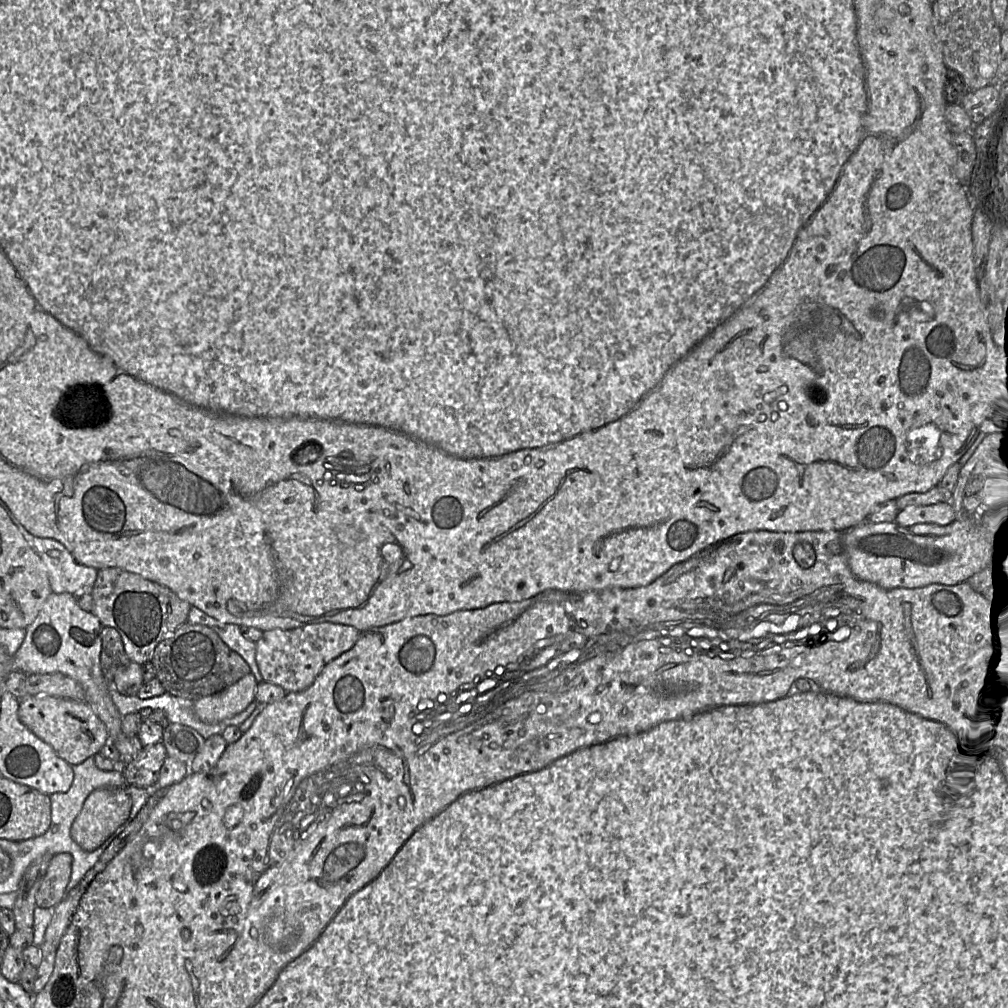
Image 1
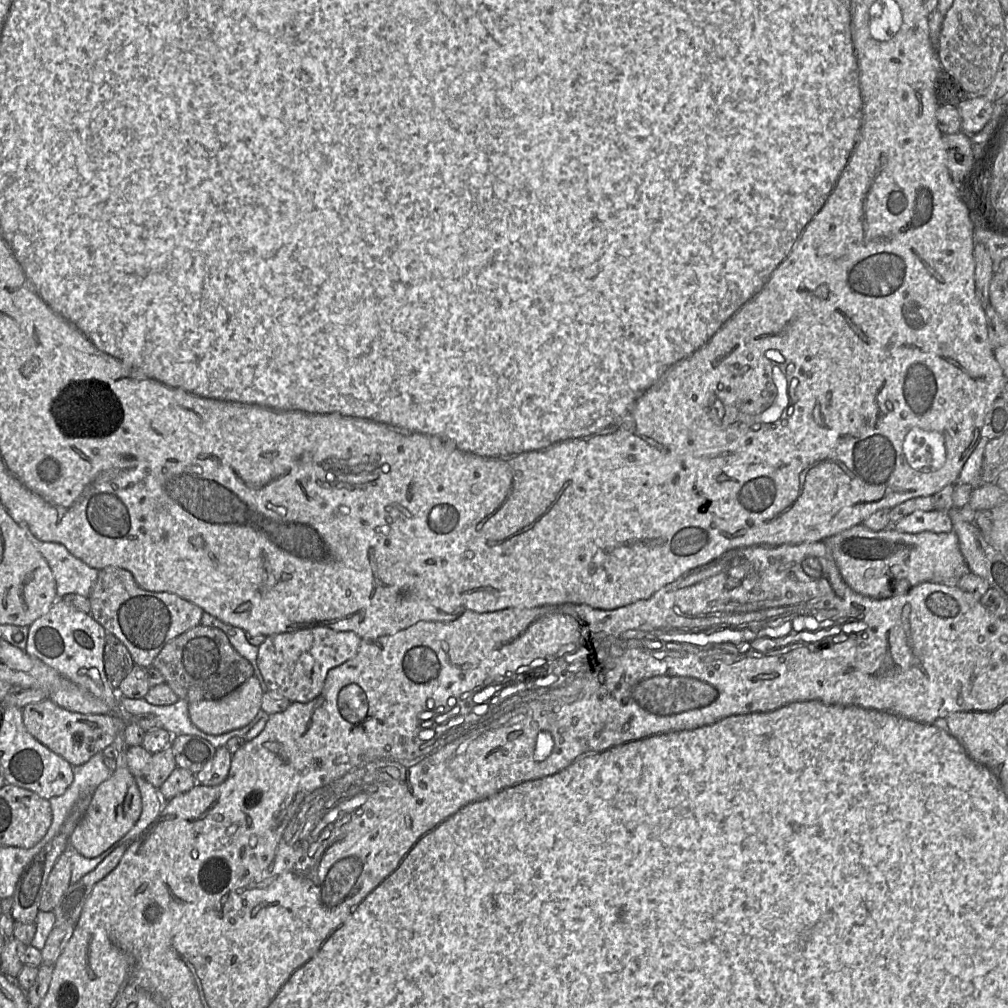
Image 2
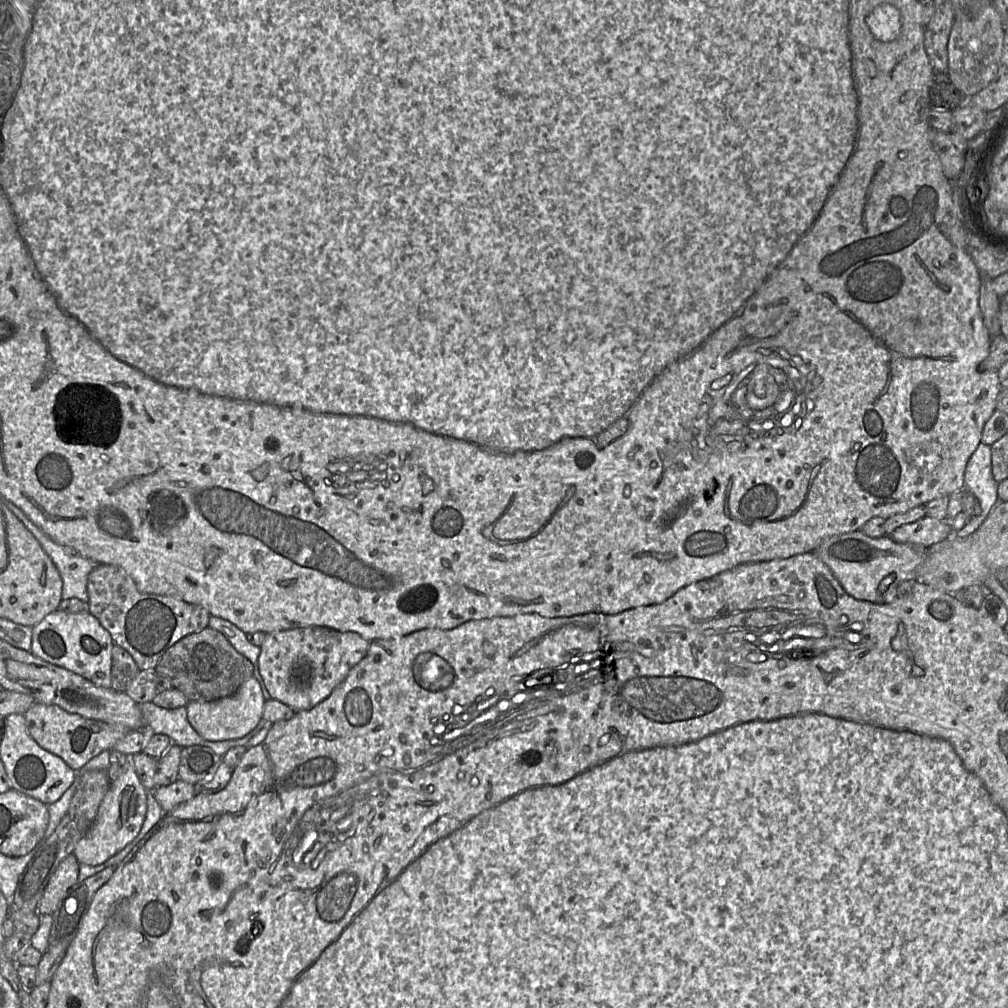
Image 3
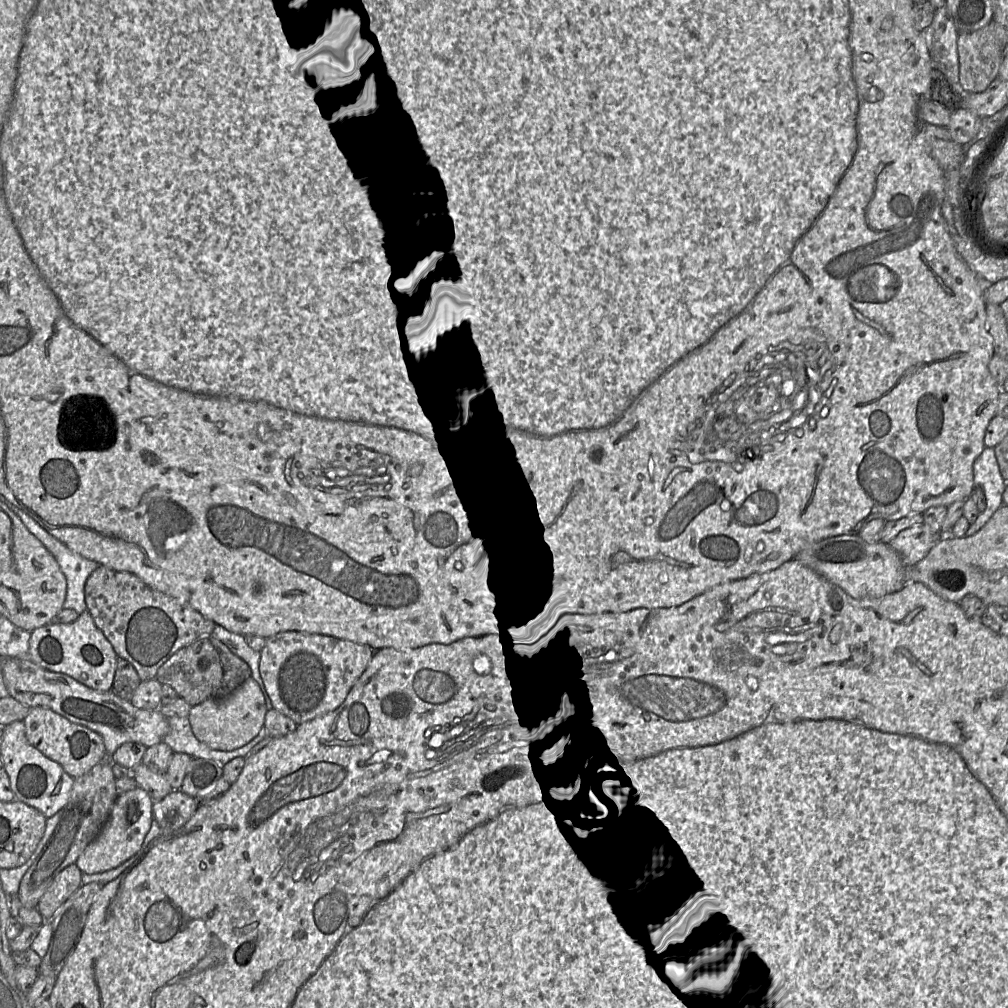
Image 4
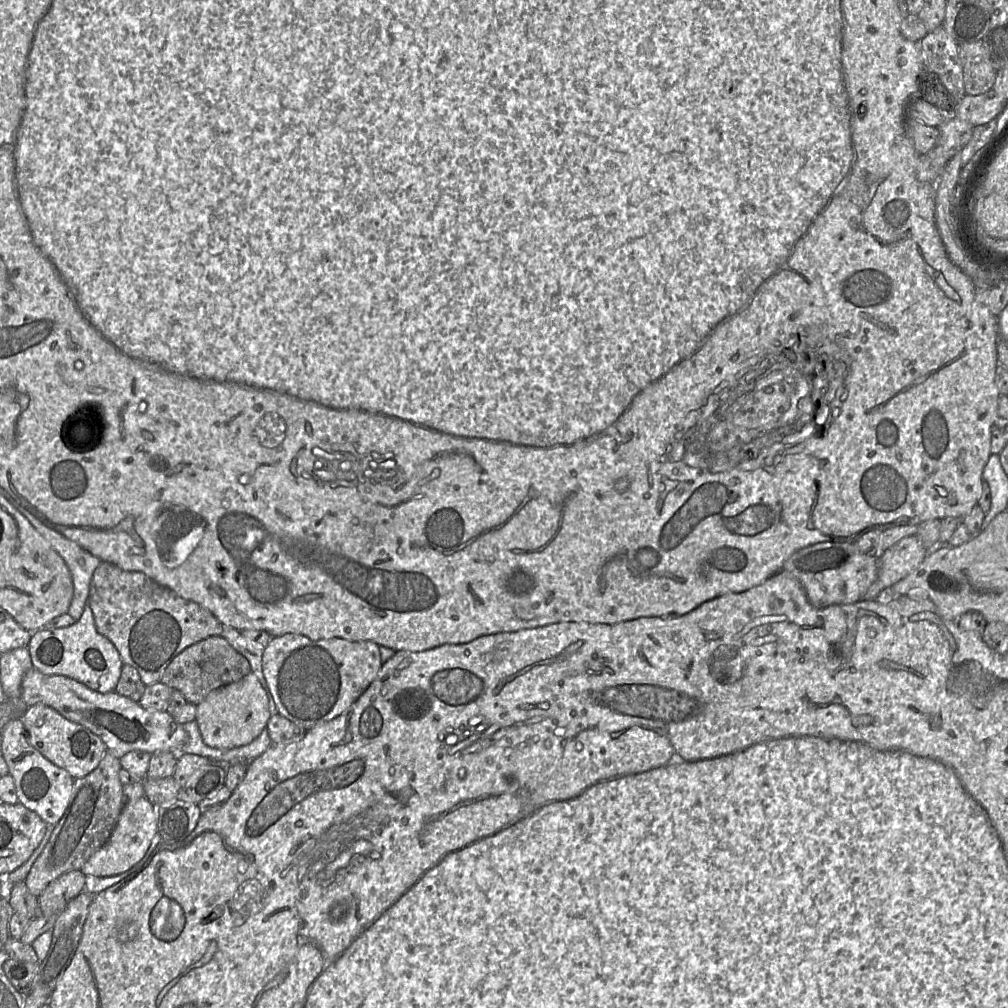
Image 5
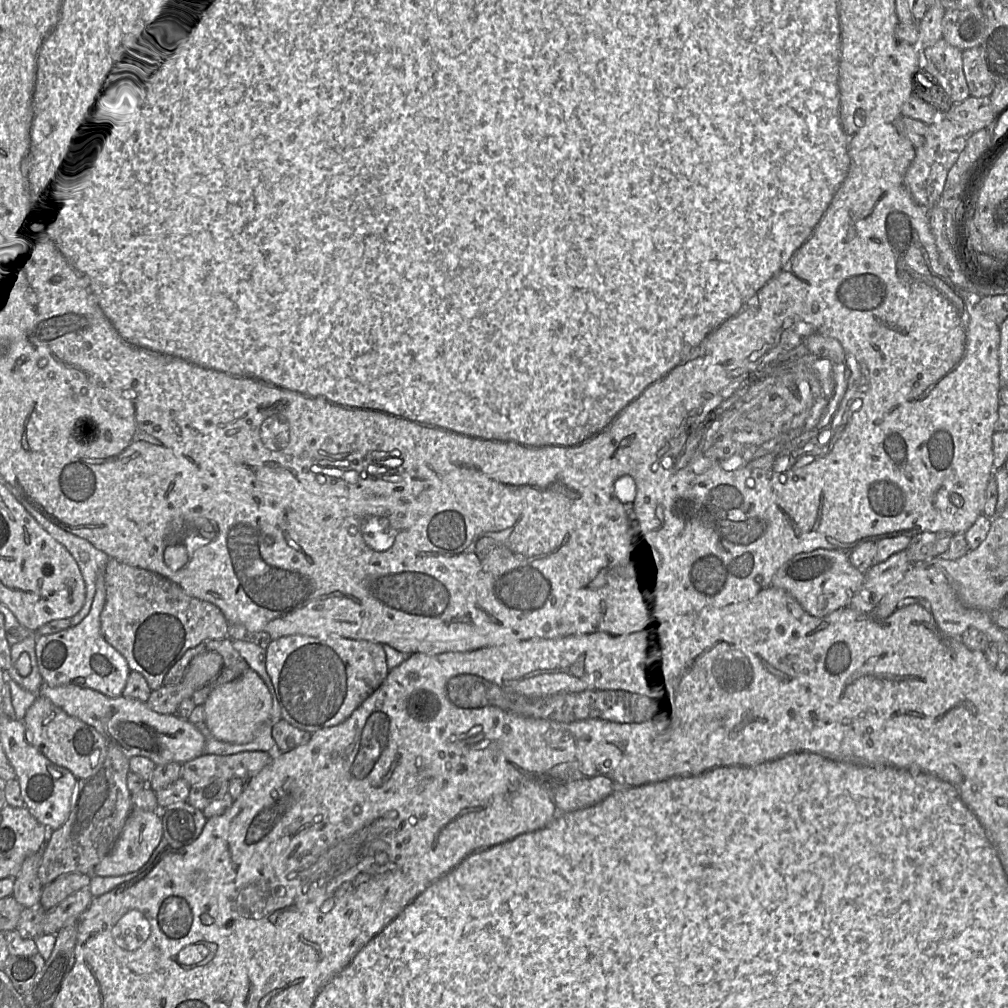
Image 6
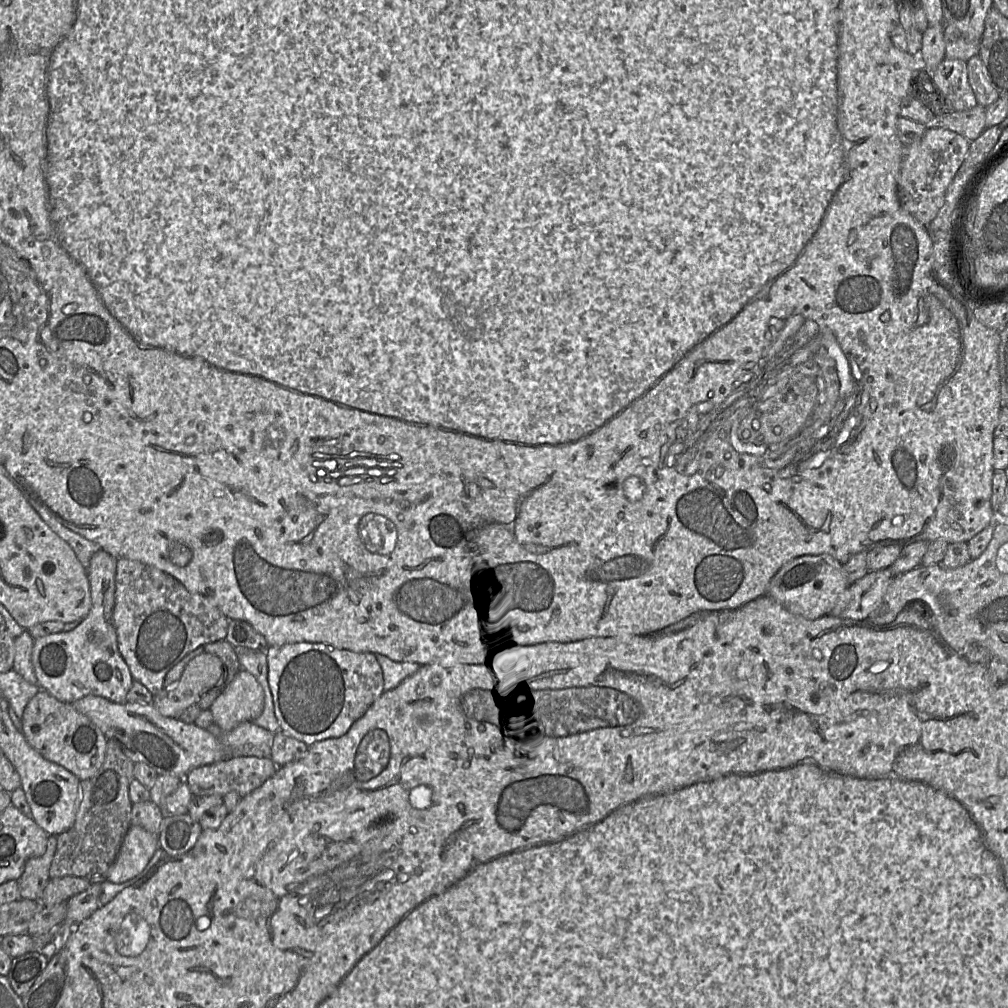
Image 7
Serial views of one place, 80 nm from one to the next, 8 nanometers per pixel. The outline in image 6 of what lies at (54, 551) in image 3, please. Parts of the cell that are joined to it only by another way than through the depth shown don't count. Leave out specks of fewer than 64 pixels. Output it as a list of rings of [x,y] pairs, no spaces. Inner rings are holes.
[[[21,497],[20,502],[40,526],[67,549],[80,569],[85,582],[85,603],[81,610],[70,618],[71,626],[75,626],[87,616],[91,609],[97,577],[100,572],[104,573],[109,557],[87,540],[62,529],[26,499]]]

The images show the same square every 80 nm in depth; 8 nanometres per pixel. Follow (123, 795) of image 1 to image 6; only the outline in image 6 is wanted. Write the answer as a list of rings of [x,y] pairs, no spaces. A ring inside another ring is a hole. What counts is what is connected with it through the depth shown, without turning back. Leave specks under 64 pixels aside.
[[[132,809],[123,830],[110,853],[95,867],[94,875],[120,876],[139,871],[149,861],[162,840],[162,822],[159,811]]]

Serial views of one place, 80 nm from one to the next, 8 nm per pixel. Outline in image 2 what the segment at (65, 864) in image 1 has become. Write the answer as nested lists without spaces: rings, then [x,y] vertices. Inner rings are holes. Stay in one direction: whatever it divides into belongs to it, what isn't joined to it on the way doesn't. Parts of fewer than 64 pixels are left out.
[[[62,854],[55,862],[48,876],[40,899],[39,911],[49,912],[55,909],[70,886],[70,878],[71,861],[67,855]]]

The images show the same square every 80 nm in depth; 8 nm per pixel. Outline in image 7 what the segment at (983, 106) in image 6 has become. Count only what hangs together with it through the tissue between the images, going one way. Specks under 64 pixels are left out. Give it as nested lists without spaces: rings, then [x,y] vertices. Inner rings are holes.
[[[978,104],[969,110],[934,116],[934,122],[930,126],[949,129],[973,141],[986,129],[986,107]]]

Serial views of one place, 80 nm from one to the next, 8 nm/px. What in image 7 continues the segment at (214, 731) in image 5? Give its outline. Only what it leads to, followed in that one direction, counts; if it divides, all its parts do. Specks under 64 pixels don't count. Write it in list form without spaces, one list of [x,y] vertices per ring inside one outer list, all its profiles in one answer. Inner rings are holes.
[[[240,670],[234,680],[215,699],[209,710],[214,723],[231,731],[242,722],[258,718],[264,708],[264,690],[255,676]]]

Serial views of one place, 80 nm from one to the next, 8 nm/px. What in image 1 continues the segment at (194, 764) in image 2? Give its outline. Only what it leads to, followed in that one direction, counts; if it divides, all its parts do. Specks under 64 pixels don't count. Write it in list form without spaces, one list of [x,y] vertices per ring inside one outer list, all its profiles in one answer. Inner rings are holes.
[[[169,723],[164,727],[161,743],[167,755],[190,766],[196,755],[203,749],[205,738],[191,727]]]

